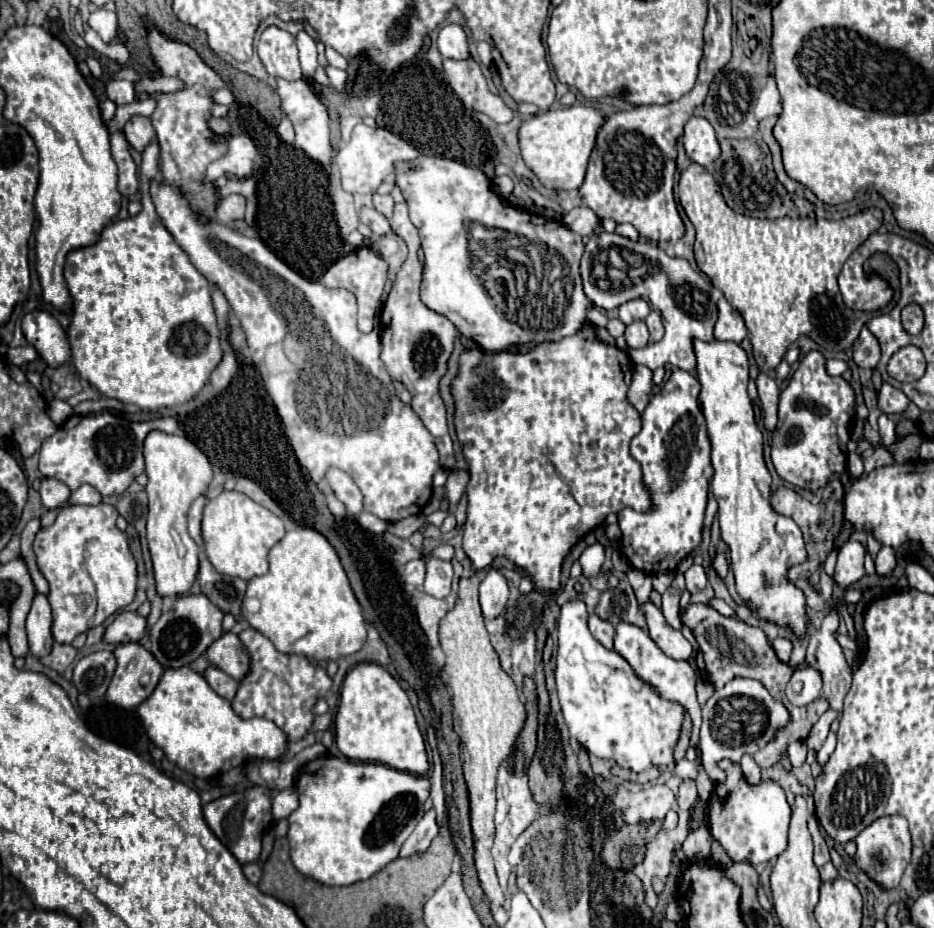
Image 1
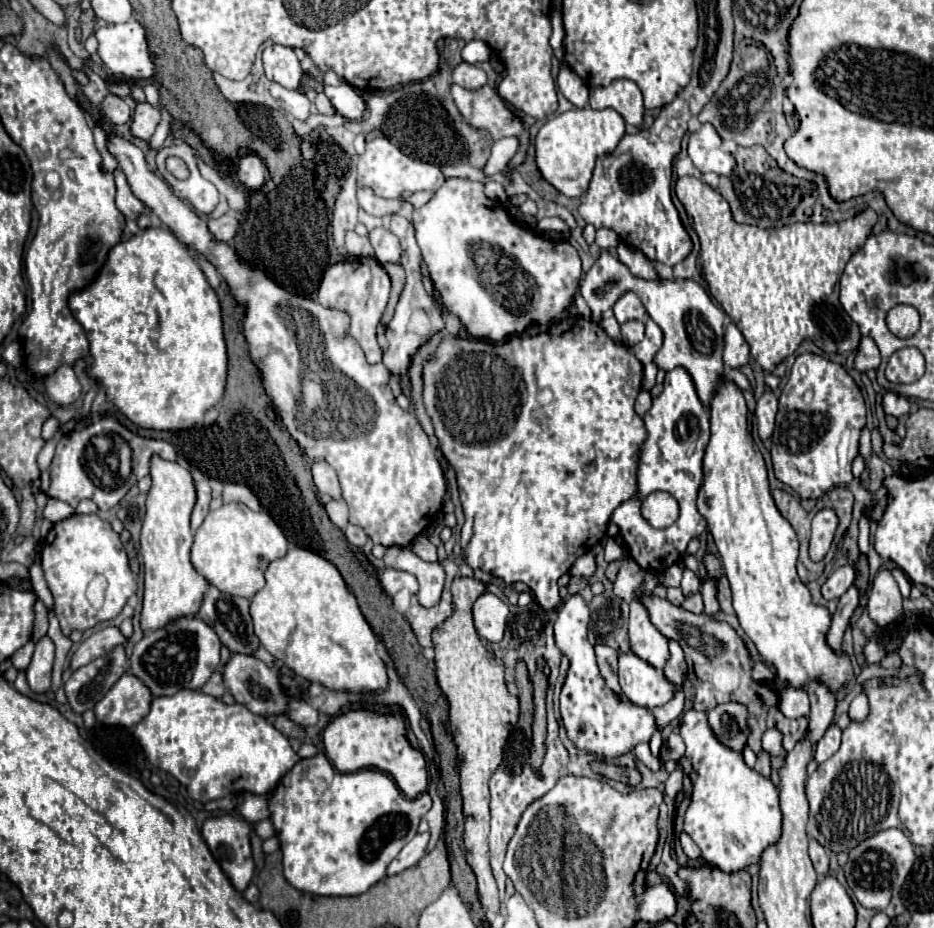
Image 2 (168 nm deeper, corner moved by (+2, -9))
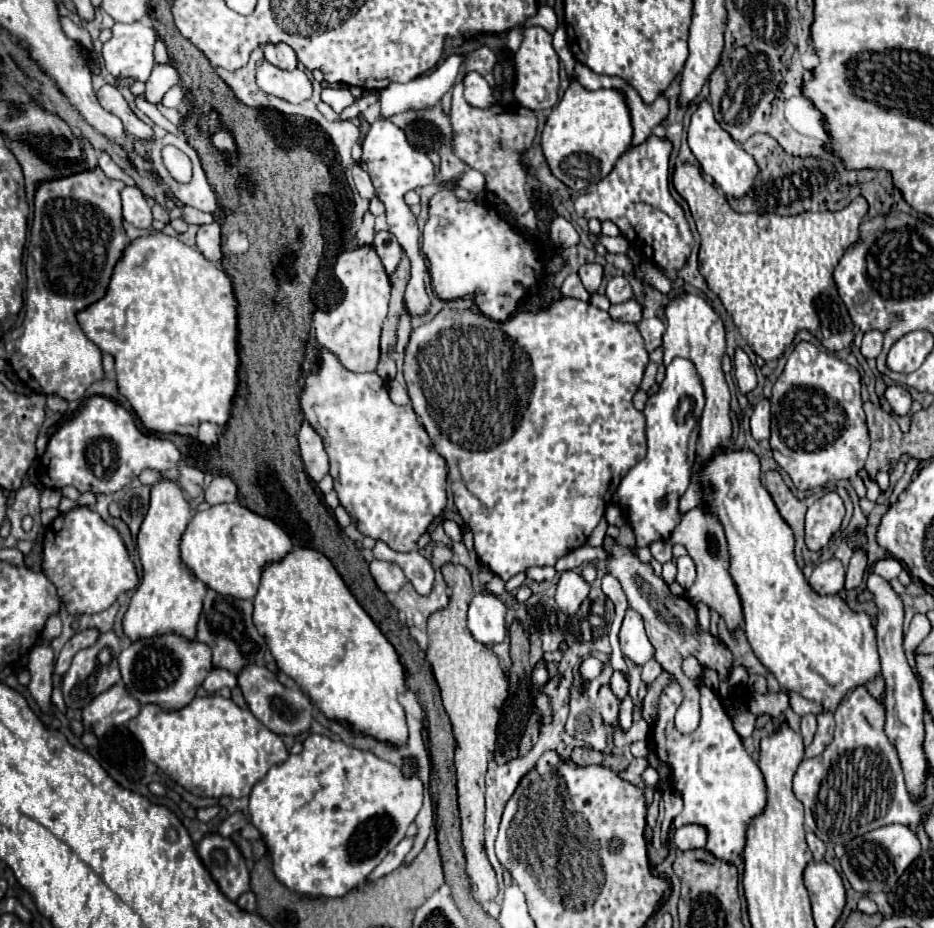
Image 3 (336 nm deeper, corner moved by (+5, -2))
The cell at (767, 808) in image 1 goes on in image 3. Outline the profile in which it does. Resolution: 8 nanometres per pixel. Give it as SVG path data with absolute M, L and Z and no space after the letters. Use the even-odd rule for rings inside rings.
M672 682L662 692L658 720L650 732L650 742L660 760L672 768L672 784L684 800L684 810L674 818L674 826L704 826L708 832L706 850L718 860L734 862L744 852L750 822L766 808L766 782L758 764L744 750L742 740L734 732L732 720L728 718L716 692L700 684L700 694L700 728L686 736L674 726L674 716L684 696L678 682Z

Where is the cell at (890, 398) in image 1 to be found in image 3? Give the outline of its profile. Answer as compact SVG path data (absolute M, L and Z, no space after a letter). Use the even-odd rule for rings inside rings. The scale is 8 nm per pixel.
M888 386L886 400L890 402L890 406L896 414L906 414L912 404L912 396L908 394L908 390L904 386Z

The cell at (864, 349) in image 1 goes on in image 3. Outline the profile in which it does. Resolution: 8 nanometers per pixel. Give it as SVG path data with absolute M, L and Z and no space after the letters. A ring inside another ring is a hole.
M878 330L866 332L862 338L862 346L860 346L862 356L864 358L876 358L882 352L882 338L884 338L884 334Z

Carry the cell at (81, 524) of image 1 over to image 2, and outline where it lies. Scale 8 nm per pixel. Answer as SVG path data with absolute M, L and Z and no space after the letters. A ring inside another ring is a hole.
M71 515L55 523L41 547L41 565L45 581L55 599L55 615L63 635L69 635L73 629L85 631L99 621L115 619L121 613L125 601L137 591L137 583L129 569L127 553L119 535L111 529L109 521L103 521L97 515ZM97 575L105 577L107 587L103 593L103 603L93 607L87 595L89 585Z

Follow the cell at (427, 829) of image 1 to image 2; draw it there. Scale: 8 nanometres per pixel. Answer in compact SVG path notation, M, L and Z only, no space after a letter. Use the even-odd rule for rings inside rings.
M429 833L415 835L415 837L401 849L401 853L389 863L387 875L397 875L397 873L401 873L401 871L405 871L405 869L417 865L419 859L425 855L427 841L429 841Z

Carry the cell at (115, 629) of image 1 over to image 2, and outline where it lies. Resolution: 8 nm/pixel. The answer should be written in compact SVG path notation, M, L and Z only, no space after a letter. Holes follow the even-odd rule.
M105 627L105 629L97 631L97 633L93 633L89 639L79 643L77 651L71 657L69 669L75 671L75 669L87 665L89 661L93 661L97 657L107 655L109 651L113 651L113 647L125 645L125 643L127 643L127 639L121 635L121 631L117 627Z

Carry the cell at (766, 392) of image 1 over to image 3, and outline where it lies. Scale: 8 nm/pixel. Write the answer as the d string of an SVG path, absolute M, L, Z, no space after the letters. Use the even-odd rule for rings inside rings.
M764 398L754 406L750 428L754 440L766 440L770 436L770 400Z

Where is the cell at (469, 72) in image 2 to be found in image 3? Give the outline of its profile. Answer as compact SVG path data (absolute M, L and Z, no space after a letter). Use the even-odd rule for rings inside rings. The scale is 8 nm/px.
M468 72L462 78L462 82L464 82L464 98L468 100L468 104L478 106L478 108L486 108L486 106L494 104L492 88L488 86L488 82L484 80L482 74Z

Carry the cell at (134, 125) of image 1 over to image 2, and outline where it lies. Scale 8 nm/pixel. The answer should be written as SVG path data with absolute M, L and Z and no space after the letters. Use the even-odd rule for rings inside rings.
M141 103L137 105L135 109L135 115L133 115L133 123L131 123L131 133L135 137L141 137L141 139L149 139L157 127L161 119L161 109L151 105L151 103Z

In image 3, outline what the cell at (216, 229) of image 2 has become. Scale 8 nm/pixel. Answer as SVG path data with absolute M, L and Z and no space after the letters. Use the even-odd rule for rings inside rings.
M204 224L198 228L196 234L196 246L198 250L212 262L220 262L222 252L220 252L220 224Z

